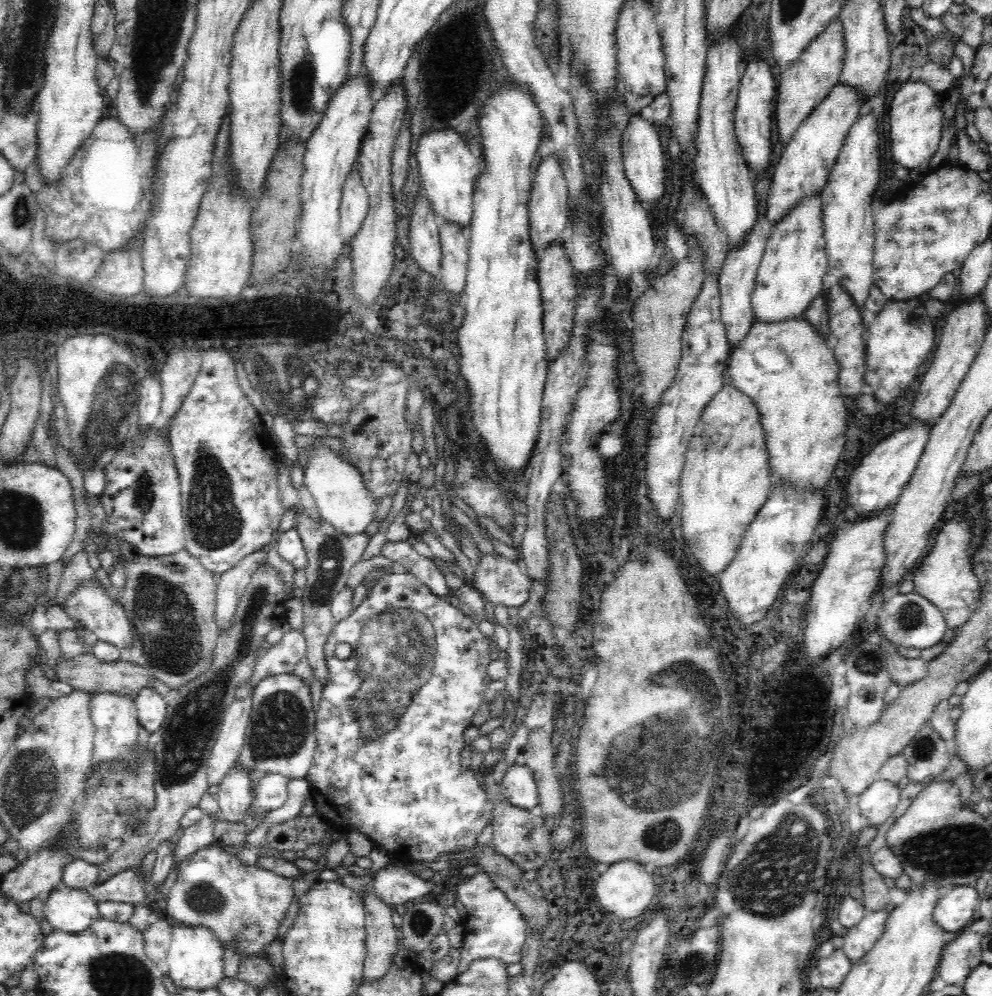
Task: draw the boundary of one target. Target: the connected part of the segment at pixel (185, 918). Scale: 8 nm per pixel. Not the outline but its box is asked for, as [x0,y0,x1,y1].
[167,844,293,957]

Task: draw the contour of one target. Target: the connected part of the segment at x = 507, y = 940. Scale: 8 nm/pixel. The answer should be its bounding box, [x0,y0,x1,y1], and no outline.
[453,868,529,974]

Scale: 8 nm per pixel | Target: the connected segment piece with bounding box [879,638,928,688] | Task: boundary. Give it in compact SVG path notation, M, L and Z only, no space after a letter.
M886 638L880 641L880 648L887 653L887 667L892 683L904 688L914 681L922 680L928 672L927 664L921 657L908 659L898 655L897 648Z

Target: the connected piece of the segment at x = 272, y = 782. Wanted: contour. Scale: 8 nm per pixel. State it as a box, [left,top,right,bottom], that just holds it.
[249,772,288,814]

